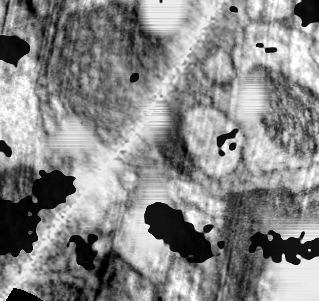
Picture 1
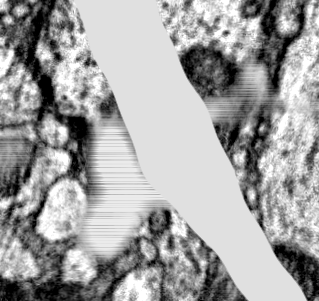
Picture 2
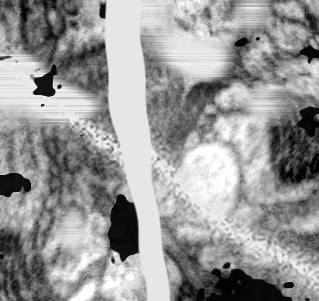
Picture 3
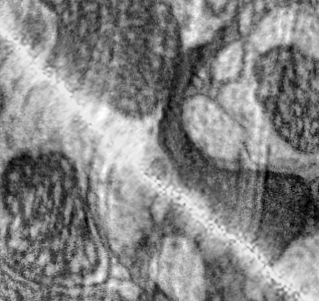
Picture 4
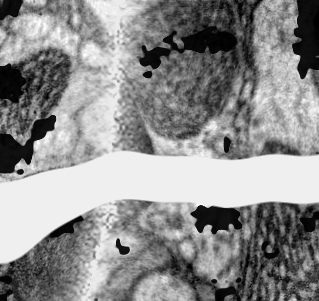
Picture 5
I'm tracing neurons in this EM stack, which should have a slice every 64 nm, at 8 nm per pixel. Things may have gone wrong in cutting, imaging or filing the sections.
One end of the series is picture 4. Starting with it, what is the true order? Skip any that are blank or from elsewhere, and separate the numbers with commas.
4, 5, 1, 3, 2

